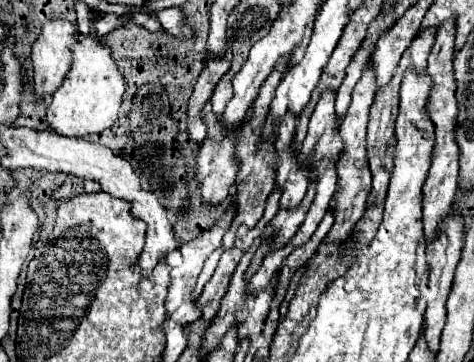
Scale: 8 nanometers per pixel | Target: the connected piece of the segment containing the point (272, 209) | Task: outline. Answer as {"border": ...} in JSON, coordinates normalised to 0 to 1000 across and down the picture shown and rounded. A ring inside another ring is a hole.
{"border":[[[576,528],[572,539],[568,539],[568,550],[563,550],[563,566],[559,566],[559,588],[555,588],[555,599],[546,605],[546,616],[542,616],[542,638],[555,638],[559,633],[559,622],[584,594],[584,583],[589,583],[589,544],[593,544],[593,528]]]}

